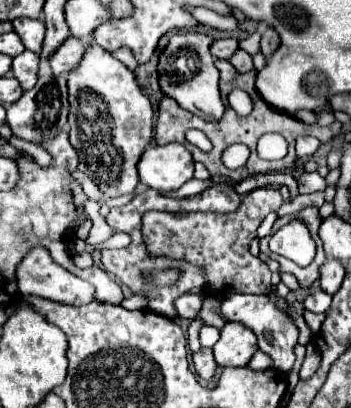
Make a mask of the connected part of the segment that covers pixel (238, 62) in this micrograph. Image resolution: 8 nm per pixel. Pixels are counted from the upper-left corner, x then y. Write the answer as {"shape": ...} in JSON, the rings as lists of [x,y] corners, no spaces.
{"shape":[[[241,48],[229,58],[229,62],[237,68],[237,72],[249,72],[249,70],[253,70],[251,56],[249,56],[245,50],[241,50]]]}

